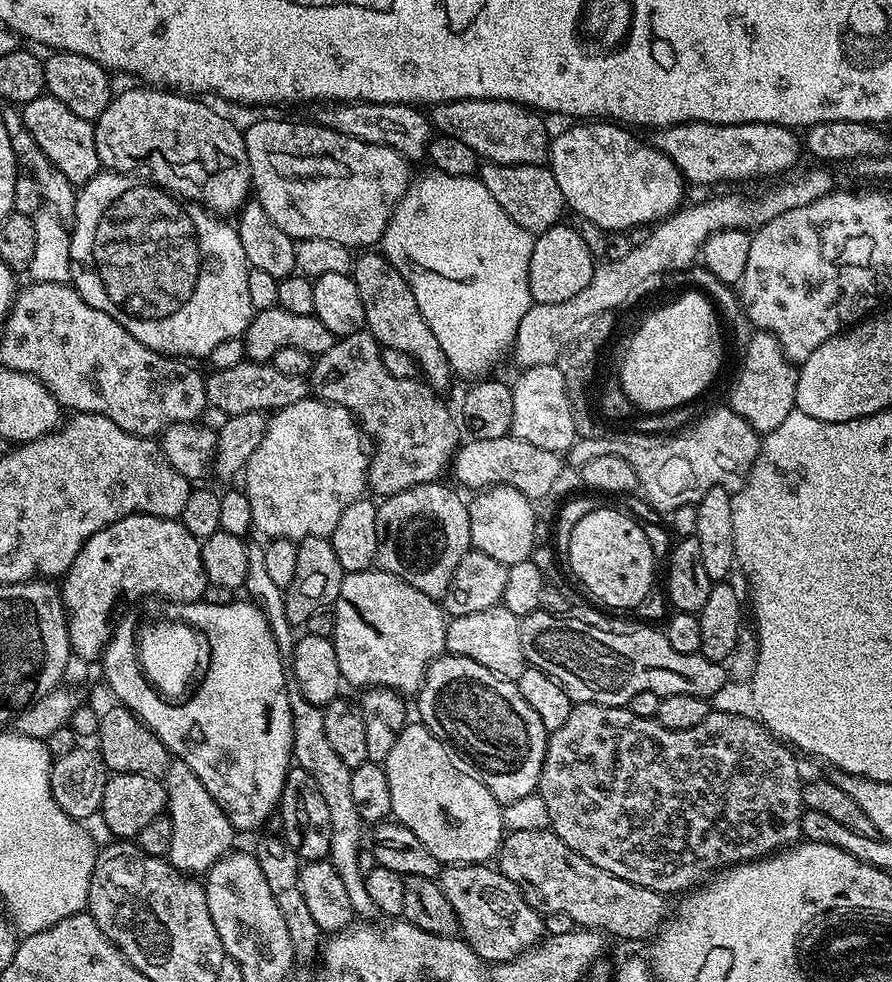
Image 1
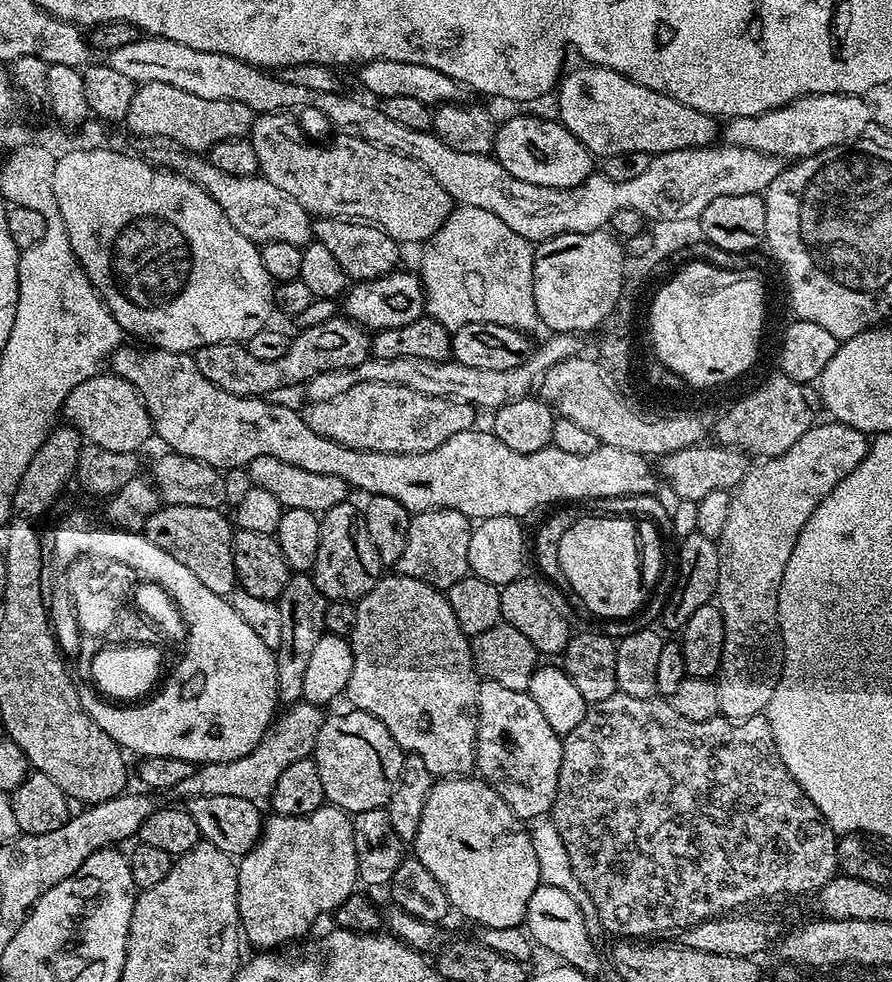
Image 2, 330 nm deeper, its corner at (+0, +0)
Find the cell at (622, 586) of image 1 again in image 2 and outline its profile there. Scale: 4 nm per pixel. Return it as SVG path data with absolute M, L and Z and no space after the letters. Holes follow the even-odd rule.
M581 515L582 518L573 519L572 525L566 534L563 535L561 542L558 544L558 559L561 562L562 574L566 574L568 579L568 588L573 592L590 611L596 616L632 616L644 604L644 599L648 596L648 591L656 584L656 579L660 576L660 540L656 528L648 523L647 520L639 518L632 519L626 516L589 516Z

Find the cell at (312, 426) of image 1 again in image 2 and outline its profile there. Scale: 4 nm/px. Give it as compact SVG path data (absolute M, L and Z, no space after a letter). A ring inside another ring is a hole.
M362 382L350 390L329 398L327 402L309 403L306 419L310 430L322 434L339 444L345 444L358 450L374 450L375 452L429 452L442 442L454 438L454 434L462 434L473 427L478 415L471 404L463 404L458 400L434 397L430 394L418 394L418 390L406 390L406 386L398 386L390 382Z

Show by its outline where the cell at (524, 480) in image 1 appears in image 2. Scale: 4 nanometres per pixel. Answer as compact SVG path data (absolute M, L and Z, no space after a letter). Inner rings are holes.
M121 346L111 353L110 368L130 386L138 390L142 402L152 419L152 431L171 451L179 456L198 458L217 470L244 468L254 458L277 456L282 462L290 462L290 466L302 466L302 470L311 470L313 474L330 474L342 478L349 489L356 488L368 496L385 496L402 502L408 511L415 514L429 512L432 508L449 508L458 510L473 522L479 522L495 516L514 516L525 518L535 508L543 504L556 504L559 500L601 500L615 496L651 496L657 490L658 472L650 465L649 457L634 454L634 450L618 450L618 446L606 446L590 450L590 454L566 454L566 450L558 450L549 446L542 450L534 450L534 454L518 454L518 450L510 450L506 442L502 442L492 431L476 432L469 430L462 434L454 434L442 446L429 452L375 452L374 450L358 450L345 444L334 442L314 430L310 430L307 419L300 416L292 408L284 404L271 404L268 398L254 396L235 396L210 382L210 378L198 370L195 355L186 352L167 352L151 346L128 348Z

